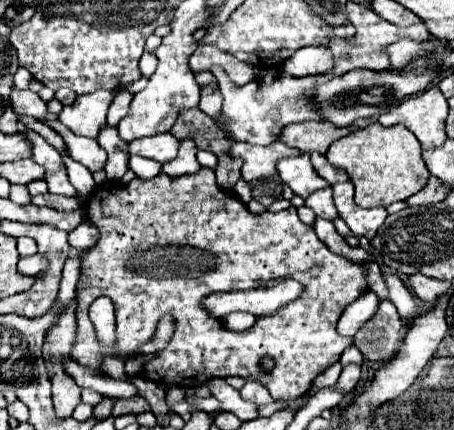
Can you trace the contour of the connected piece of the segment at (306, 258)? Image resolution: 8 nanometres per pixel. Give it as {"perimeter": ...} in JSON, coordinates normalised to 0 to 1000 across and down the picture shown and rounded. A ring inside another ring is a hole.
{"perimeter":[[[443,388],[443,393],[438,393],[434,402],[425,402],[425,407],[399,407],[399,412],[385,412],[385,416],[368,412],[363,402],[350,402],[346,412],[328,416],[328,421],[297,412],[297,416],[293,416],[289,426],[280,426],[280,430],[262,426],[262,430],[249,435],[249,426],[227,426],[227,430],[214,430],[214,435],[205,440],[205,449],[209,449],[209,453],[200,453],[200,458],[192,463],[187,491],[192,491],[192,514],[196,514],[205,528],[218,533],[218,560],[214,560],[196,584],[187,584],[183,598],[178,598],[178,644],[174,644],[174,658],[170,658],[170,719],[165,719],[170,788],[165,788],[165,802],[161,802],[161,812],[156,812],[156,830],[161,830],[170,844],[178,844],[178,849],[187,849],[187,853],[205,853],[205,858],[218,858],[218,853],[222,853],[227,826],[218,821],[218,793],[214,793],[214,784],[209,784],[209,765],[205,765],[200,742],[196,742],[196,733],[192,733],[192,714],[196,714],[214,691],[222,691],[222,686],[236,686],[236,691],[249,700],[249,709],[253,709],[253,737],[258,737],[258,812],[262,812],[262,826],[271,826],[271,830],[297,826],[297,821],[302,821],[302,807],[315,802],[324,788],[337,784],[341,760],[346,760],[346,747],[355,742],[355,733],[377,728],[377,733],[385,737],[385,756],[390,756],[390,760],[385,760],[385,774],[381,774],[372,802],[368,802],[337,840],[328,840],[328,844],[319,849],[319,858],[315,858],[315,877],[319,877],[319,881],[333,881],[333,886],[341,886],[341,891],[350,891],[350,895],[438,900],[438,895],[447,895],[452,886],[460,886],[460,881],[469,881],[469,877],[522,872],[522,877],[535,877],[535,881],[570,886],[579,900],[588,900],[588,909],[601,919],[601,928],[619,928],[619,933],[654,928],[654,923],[667,923],[667,919],[681,909],[689,881],[694,881],[707,863],[716,863],[725,849],[733,849],[738,840],[747,840],[756,812],[778,798],[773,784],[756,784],[756,779],[742,774],[742,742],[747,742],[747,733],[756,728],[756,719],[760,719],[769,705],[778,705],[800,677],[808,677],[804,621],[791,616],[791,612],[773,612],[773,607],[764,607],[764,602],[751,598],[751,593],[729,588],[729,584],[720,579],[720,570],[698,556],[689,528],[663,519],[663,509],[654,505],[650,481],[637,481],[637,486],[615,491],[615,495],[593,495],[593,491],[584,491],[584,495],[575,495],[575,500],[557,500],[557,495],[544,486],[544,477],[540,477],[522,453],[513,453],[509,444],[487,444],[487,440],[482,440],[482,430],[478,430],[478,421],[474,421],[474,398],[469,398],[469,393],[456,393],[456,388]],[[654,630],[667,635],[667,681],[663,681],[663,691],[650,695],[650,700],[641,700],[637,709],[619,714],[606,733],[570,737],[566,751],[562,751],[548,770],[531,770],[531,774],[500,770],[478,742],[460,737],[460,733],[447,723],[447,714],[443,714],[443,695],[447,695],[452,686],[469,681],[469,677],[518,677],[518,672],[579,667],[579,663],[593,663],[593,658],[606,653],[606,649],[641,644],[641,640],[654,635]],[[584,826],[601,830],[601,840],[610,844],[597,867],[579,867],[579,858],[575,858],[575,844],[570,844],[570,840],[575,840],[575,830],[584,830]]]}

